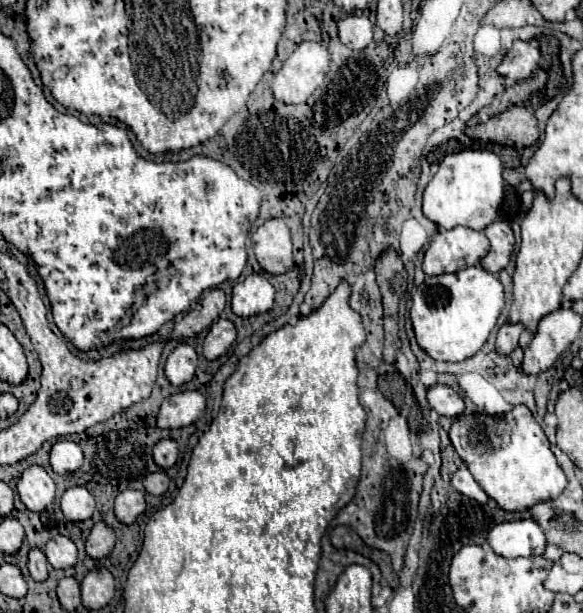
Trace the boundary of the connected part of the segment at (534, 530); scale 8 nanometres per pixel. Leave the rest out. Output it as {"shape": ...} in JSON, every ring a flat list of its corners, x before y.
{"shape":[[534,519,504,521,488,533,486,541,500,557,542,555,546,549,546,537]]}

